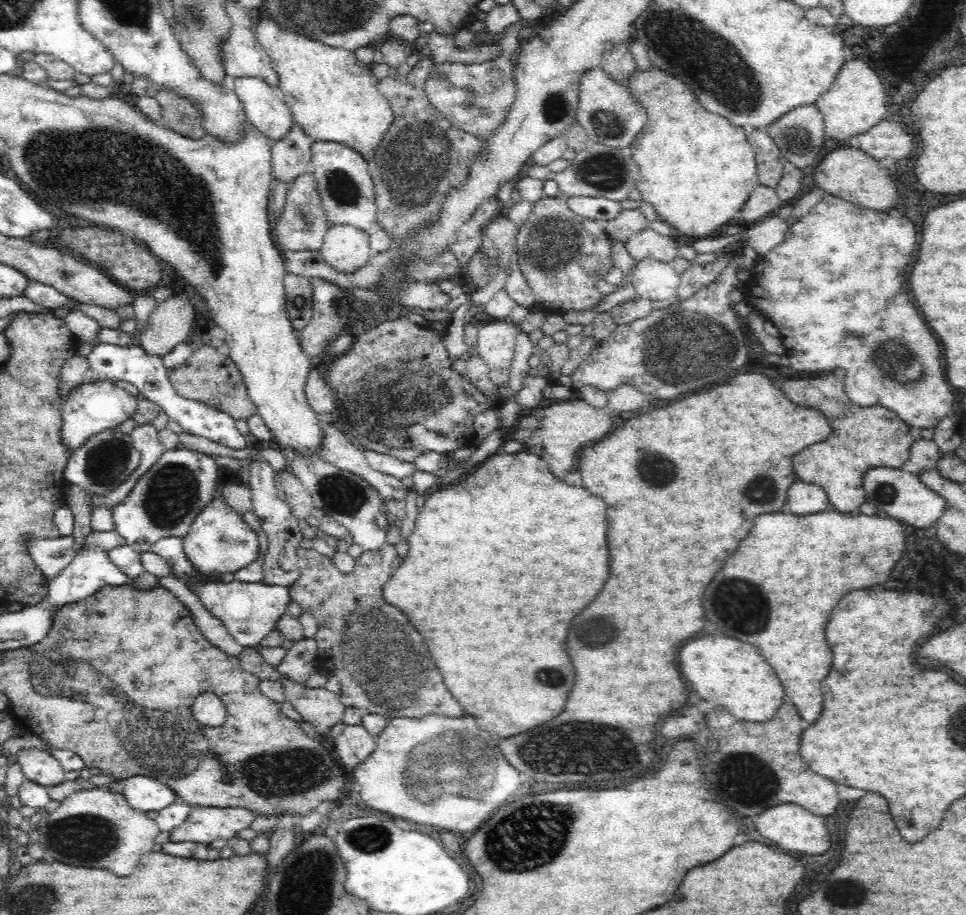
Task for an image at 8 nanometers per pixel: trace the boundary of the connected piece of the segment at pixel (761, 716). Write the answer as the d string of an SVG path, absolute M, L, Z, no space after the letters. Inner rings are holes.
M732 638L688 644L682 652L682 672L696 684L698 692L704 692L700 694L700 698L704 698L706 702L714 702L716 706L724 706L728 712L745 722L760 724L772 720L786 696L776 672L758 654L758 650Z

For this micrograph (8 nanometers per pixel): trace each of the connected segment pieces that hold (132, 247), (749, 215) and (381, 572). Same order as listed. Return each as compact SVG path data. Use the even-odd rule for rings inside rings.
M98 225L84 228L67 228L65 230L66 232L62 229L52 236L53 242L58 243L57 248L61 248L61 250L65 250L66 254L73 254L95 268L102 270L116 284L137 294L142 294L149 293L160 282L161 261L150 250L134 243L131 234L112 230L106 226L98 227ZM73 229L80 230L80 232L74 232L74 240L72 240Z
M760 184L751 192L746 206L738 216L739 222L743 226L751 226L784 205L786 205L786 201L778 196L775 188Z
M387 543L382 547L378 552L364 552L356 560L354 572L351 574L340 572L332 560L324 559L314 548L304 550L300 547L297 551L299 575L289 586L289 593L291 602L296 603L303 613L312 614L319 627L315 636L318 658L314 671L323 676L328 674L338 677L340 688L337 695L345 707L356 707L366 713L381 714L389 719L421 717L424 713L464 716L462 706L444 686L436 664L426 650L424 638L412 628L402 628L408 626L406 618L383 599L383 586L392 578L394 572L392 560L398 556L394 546Z

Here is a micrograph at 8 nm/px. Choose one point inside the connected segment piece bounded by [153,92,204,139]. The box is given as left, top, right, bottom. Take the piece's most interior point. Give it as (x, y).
(178, 116)

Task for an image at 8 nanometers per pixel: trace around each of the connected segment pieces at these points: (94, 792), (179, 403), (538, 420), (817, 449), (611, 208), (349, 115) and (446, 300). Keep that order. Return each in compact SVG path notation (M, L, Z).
M96 786L62 800L54 812L45 813L43 822L36 827L36 830L40 834L39 843L52 855L52 860L84 868L108 868L116 876L130 874L140 862L142 854L154 848L156 838L161 832L156 819L148 818L146 813L132 810L117 788L106 790Z
M100 342L94 345L92 352L85 357L87 372L83 378L83 384L100 384L106 382L130 382L136 386L144 399L154 402L160 410L166 413L169 419L176 421L184 432L191 435L198 435L234 452L242 452L248 448L248 440L236 429L234 421L226 415L220 415L214 411L208 411L206 407L186 400L174 390L172 383L168 380L166 366L162 361L161 354L151 354L140 345L116 345L110 342Z
M581 399L574 401L554 401L546 408L538 408L529 414L522 415L514 428L512 439L516 440L526 454L539 456L546 462L550 474L562 478L574 466L574 458L582 452L588 444L596 444L604 438L612 424L609 409L597 409Z
M835 371L815 378L790 380L784 384L784 392L796 404L822 411L833 428L828 440L813 444L806 448L806 452L798 454L798 460L794 462L798 476L808 484L823 488L830 497L832 508L849 514L866 504L866 474L872 468L902 469L916 440L911 435L911 427L889 408L879 405L863 407L852 403L845 393L845 380L838 374L840 372Z
M572 196L566 199L567 205L574 214L601 224L612 220L622 210L620 202L604 197Z
M256 14L255 16L257 43L266 53L272 73L279 79L279 95L292 111L294 121L311 144L318 142L341 144L367 162L372 160L394 124L394 111L378 92L376 81L371 74L371 66L360 62L352 52L330 48L319 42L312 42L301 36L278 30L269 18L261 18L261 15Z
M414 282L405 288L401 300L403 300L403 305L406 309L418 307L424 311L444 311L445 308L448 308L448 304L452 302L452 296L442 292L439 286Z

